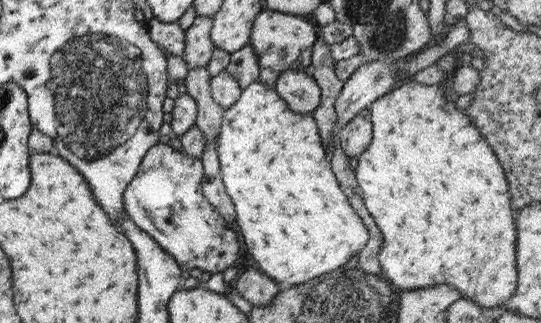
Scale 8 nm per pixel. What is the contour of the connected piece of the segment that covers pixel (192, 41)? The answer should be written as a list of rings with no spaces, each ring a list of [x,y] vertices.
[[[195,17],[191,25],[184,31],[184,49],[182,59],[187,63],[187,70],[195,67],[206,67],[214,46],[209,39],[209,30],[213,19],[208,17]]]

